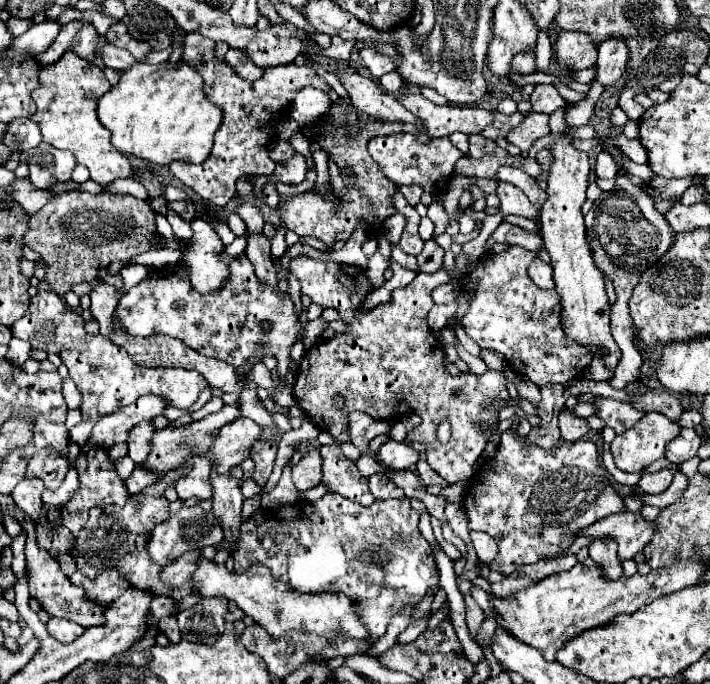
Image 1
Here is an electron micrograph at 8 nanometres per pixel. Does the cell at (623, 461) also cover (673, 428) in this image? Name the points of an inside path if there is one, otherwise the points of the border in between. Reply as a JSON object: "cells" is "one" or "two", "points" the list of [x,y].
{"cells":"one","points":[[652,442]]}

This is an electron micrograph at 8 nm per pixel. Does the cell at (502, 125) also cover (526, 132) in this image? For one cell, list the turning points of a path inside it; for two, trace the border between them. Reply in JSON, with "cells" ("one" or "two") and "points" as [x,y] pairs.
{"cells":"two","points":[[506,139],[506,136],[520,125],[523,118]]}

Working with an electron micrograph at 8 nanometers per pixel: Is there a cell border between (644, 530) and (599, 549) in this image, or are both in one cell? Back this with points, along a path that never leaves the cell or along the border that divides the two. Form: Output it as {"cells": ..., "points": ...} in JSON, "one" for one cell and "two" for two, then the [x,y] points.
{"cells":"two","points":[[593,541],[607,538],[614,539],[615,545],[617,546],[618,560],[619,563],[622,563]]}

